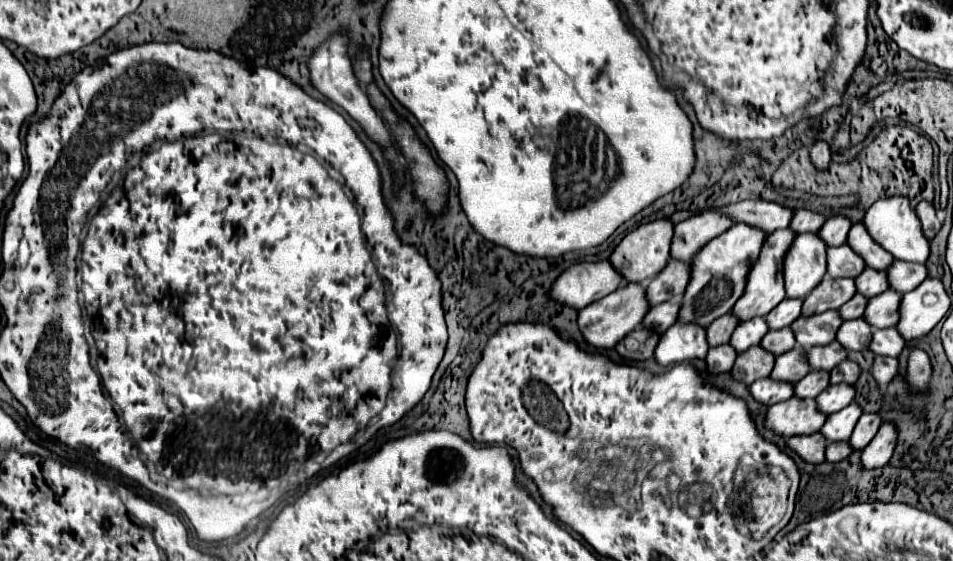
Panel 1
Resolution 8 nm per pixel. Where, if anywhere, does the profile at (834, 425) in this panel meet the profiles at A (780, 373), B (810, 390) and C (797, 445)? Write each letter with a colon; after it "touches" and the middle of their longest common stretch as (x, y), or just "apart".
A: apart
B: apart
C: touches (823, 436)

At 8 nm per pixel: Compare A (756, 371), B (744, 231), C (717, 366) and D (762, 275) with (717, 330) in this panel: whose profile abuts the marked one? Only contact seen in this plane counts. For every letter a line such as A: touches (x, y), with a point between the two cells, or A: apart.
A: apart
B: touches (717, 319)
C: touches (719, 345)
D: touches (734, 316)

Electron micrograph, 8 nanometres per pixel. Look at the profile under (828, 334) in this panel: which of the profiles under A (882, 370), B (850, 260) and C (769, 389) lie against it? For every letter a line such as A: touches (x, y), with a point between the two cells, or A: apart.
A: apart
B: apart
C: apart

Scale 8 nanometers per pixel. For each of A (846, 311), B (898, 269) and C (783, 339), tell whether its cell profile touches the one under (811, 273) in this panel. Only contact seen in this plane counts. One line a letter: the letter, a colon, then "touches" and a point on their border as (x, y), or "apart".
A: apart
B: apart
C: apart

